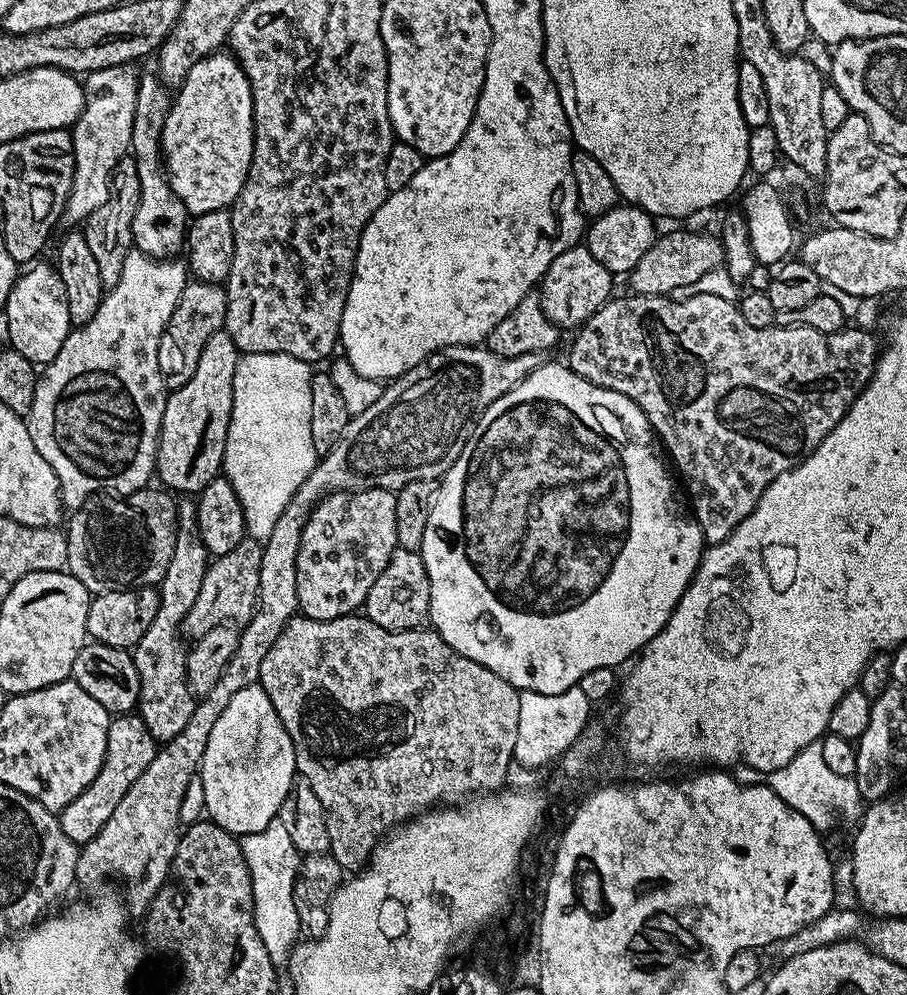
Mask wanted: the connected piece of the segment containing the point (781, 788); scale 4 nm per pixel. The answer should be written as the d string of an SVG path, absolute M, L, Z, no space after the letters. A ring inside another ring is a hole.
M819 742L803 748L794 759L786 766L773 772L765 772L763 776L755 768L740 766L735 769L734 775L741 784L759 784L761 780L768 785L786 806L798 810L806 822L810 822L817 832L827 833L827 828L836 824L836 819L841 816L844 820L859 821L865 807L865 801L860 795L855 779L842 774L833 774L822 759L822 746Z

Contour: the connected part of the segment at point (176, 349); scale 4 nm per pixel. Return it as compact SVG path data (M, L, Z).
M189 279L182 290L182 298L178 298L178 306L174 306L174 314L170 314L170 322L166 322L158 346L158 370L164 379L165 389L181 388L194 378L194 370L198 370L198 358L202 358L206 342L210 342L211 336L224 327L227 309L228 289L224 284Z

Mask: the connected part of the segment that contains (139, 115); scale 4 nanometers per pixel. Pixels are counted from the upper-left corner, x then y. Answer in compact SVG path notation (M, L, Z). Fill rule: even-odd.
M141 75L138 82L138 102L134 106L134 130L132 131L132 147L130 154L136 159L138 166L138 186L140 201L138 210L134 210L132 223L132 242L135 251L166 260L177 255L176 252L185 247L190 217L186 206L182 206L182 198L174 194L164 171L164 153L160 150L162 126L166 122L166 114L172 105L173 93L167 84L162 83L159 75Z

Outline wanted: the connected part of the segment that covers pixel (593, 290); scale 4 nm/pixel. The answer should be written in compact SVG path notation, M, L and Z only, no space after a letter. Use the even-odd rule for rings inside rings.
M587 246L567 248L562 254L558 254L558 258L554 258L554 262L550 262L544 279L538 285L542 310L546 310L546 318L550 318L550 322L554 322L561 330L579 329L580 325L587 322L613 295L612 280L614 273L606 270L606 266L602 266L602 262L598 262L594 254L590 254Z

